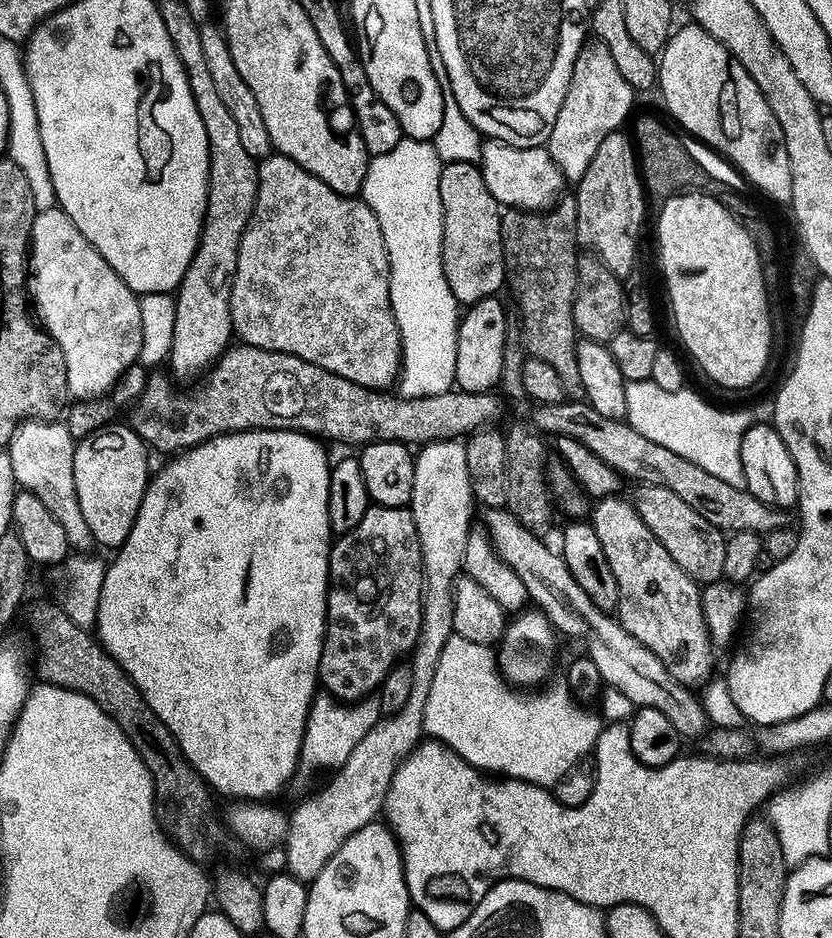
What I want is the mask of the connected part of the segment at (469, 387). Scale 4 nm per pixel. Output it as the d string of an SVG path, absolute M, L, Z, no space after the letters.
M499 295L487 296L467 305L460 317L460 328L456 331L456 382L455 387L462 392L492 392L501 383L503 374L503 350L508 344L507 332L510 317L504 313L504 304Z

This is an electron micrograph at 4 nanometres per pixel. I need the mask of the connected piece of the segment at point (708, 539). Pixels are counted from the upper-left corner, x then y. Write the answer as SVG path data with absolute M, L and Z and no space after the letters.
M640 484L637 487L634 503L642 522L646 522L648 529L666 546L666 554L686 570L691 580L695 580L701 586L715 584L723 577L726 566L726 536L719 532L690 502L678 498L674 490L666 490L666 486L654 486L653 484Z

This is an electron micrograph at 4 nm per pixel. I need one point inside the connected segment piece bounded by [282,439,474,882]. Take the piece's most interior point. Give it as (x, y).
(441, 506)

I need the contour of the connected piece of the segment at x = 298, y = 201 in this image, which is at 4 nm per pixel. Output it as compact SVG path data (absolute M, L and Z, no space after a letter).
M273 154L265 158L265 160L259 161L256 169L258 178L260 179L260 185L256 191L256 205L252 211L252 217L248 223L248 229L242 234L242 242L238 246L238 266L236 267L236 273L232 279L232 293L230 294L230 310L232 311L232 327L235 335L239 337L241 341L255 348L261 348L262 350L270 350L271 352L285 352L291 356L297 356L302 358L306 362L311 364L317 364L322 366L326 370L330 370L334 374L338 374L342 378L346 378L350 382L355 384L361 384L364 388L374 388L377 390L388 390L392 384L397 383L400 374L400 331L396 325L396 319L392 313L392 267L388 261L388 251L386 250L386 242L382 238L382 226L379 225L378 218L375 217L374 210L363 198L357 198L354 196L343 196L338 194L334 190L330 190L330 186L326 186L326 182L322 182L322 178L314 178L306 170L302 170L302 166L298 166L298 162L294 162L290 158L281 156L279 154Z

